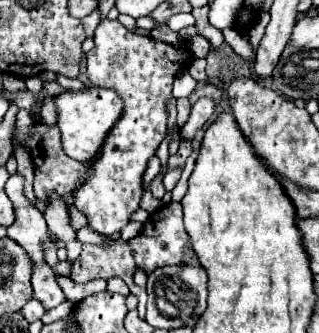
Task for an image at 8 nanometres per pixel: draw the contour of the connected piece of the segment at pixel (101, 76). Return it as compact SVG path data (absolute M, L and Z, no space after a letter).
M102 18L94 32L96 46L86 54L86 74L94 86L112 88L124 100L122 118L110 130L100 158L88 164L94 174L76 190L74 206L86 214L90 228L100 234L120 232L142 196L142 174L166 136L166 100L172 98L174 76L188 66L192 54L154 38L132 34L118 20Z

